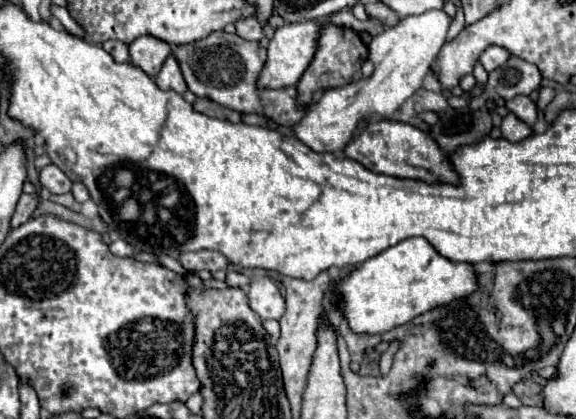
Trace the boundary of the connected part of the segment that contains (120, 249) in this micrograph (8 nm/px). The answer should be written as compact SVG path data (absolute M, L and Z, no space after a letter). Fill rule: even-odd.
M118 238L109 245L110 252L119 257L132 257L135 253L135 248L125 239Z

